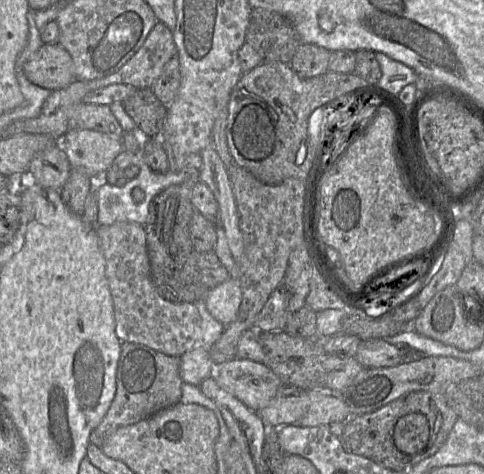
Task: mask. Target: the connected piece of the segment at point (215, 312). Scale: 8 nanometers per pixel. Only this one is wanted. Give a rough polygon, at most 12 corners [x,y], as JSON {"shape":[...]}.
{"shape":[[239,279],[209,289],[204,302],[223,326],[235,320],[241,298]]}

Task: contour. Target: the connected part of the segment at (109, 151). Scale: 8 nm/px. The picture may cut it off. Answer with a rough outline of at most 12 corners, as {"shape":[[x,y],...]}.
{"shape":[[68,130],[60,144],[71,166],[101,178],[123,150],[121,139]]}

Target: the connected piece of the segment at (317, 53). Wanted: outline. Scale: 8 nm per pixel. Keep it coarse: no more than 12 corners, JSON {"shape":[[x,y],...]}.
{"shape":[[301,43],[290,66],[301,78],[325,75],[332,52]]}

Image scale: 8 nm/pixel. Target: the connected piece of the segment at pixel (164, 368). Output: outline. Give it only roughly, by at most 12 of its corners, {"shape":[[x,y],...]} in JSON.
{"shape":[[122,342],[89,442],[179,404],[179,356]]}

